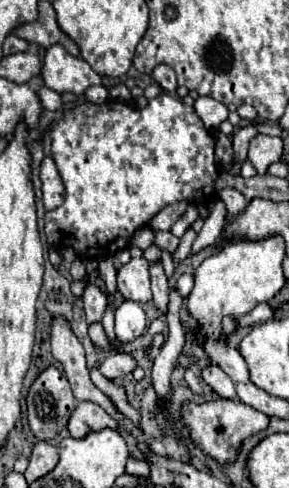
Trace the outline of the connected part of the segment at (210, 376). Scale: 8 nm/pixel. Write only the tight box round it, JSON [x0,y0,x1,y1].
[201,364,235,398]

